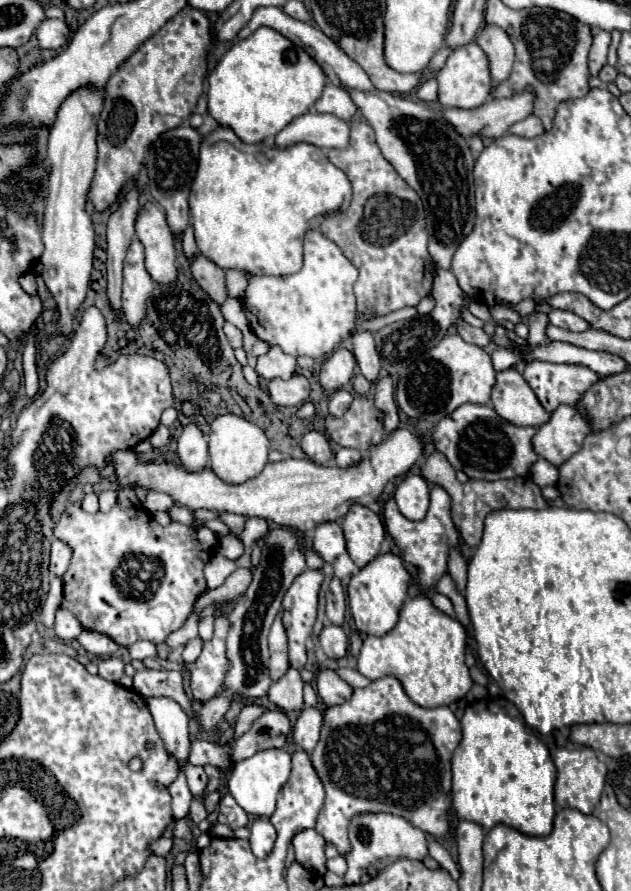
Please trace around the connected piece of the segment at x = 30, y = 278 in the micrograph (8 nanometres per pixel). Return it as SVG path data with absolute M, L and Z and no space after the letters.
M32 272L20 276L18 282L26 293L30 295L37 294L36 275Z

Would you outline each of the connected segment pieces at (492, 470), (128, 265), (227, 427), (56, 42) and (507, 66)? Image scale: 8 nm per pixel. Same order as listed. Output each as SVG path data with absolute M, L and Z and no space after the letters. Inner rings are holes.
M462 404L452 414L436 424L434 444L448 458L454 470L462 470L468 478L474 480L502 480L526 476L530 466L538 460L538 454L532 448L532 436L536 428L520 428L502 420L494 408L480 404Z
M138 238L132 240L124 258L124 282L122 282L122 310L128 324L136 326L144 320L144 300L152 294L152 278L144 268L144 246Z
M224 414L214 418L214 422L210 424L210 438L208 438L210 468L226 484L242 484L258 476L268 462L268 448L270 446L264 430L240 416Z
M46 18L36 30L36 38L40 42L40 48L52 48L52 50L66 46L68 34L70 34L70 30L68 30L66 22L52 20L52 18Z
M486 24L480 28L476 42L488 54L494 86L500 84L502 80L506 80L512 70L512 64L514 64L514 46L512 46L510 36L502 28Z

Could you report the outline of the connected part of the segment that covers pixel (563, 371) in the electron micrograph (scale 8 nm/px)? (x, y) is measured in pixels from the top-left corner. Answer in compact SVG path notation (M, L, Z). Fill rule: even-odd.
M542 360L528 362L524 370L524 380L548 412L554 412L560 404L576 404L600 378L600 374L586 366L552 364Z

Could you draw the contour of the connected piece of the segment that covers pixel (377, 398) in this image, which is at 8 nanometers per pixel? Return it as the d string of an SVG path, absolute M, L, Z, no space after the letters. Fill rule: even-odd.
M380 378L374 388L374 402L384 412L384 428L386 432L392 432L398 428L398 406L394 400L394 384L392 378Z

